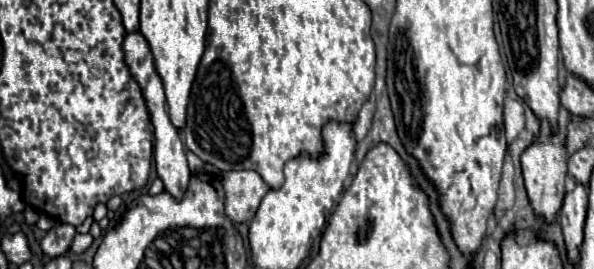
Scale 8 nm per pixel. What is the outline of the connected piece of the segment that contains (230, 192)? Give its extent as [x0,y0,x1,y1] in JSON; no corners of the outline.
[222,170,270,224]

